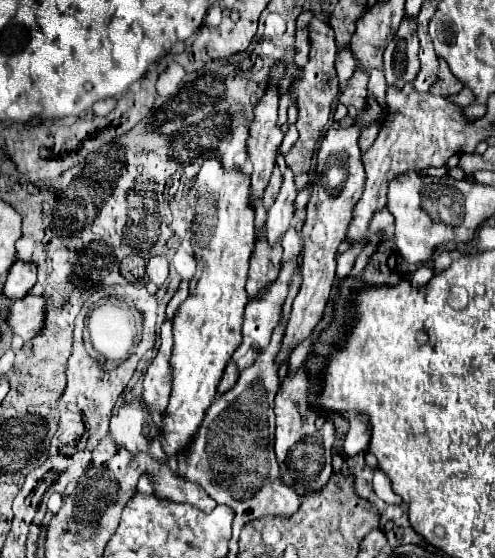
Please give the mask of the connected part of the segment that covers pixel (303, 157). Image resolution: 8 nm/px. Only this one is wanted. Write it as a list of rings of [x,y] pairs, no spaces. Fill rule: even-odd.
[[[313,17],[309,21],[309,45],[311,45],[309,61],[301,69],[301,73],[297,77],[293,77],[293,81],[289,85],[291,99],[297,105],[297,111],[299,111],[299,117],[297,117],[297,123],[295,123],[297,131],[299,131],[299,139],[291,147],[291,151],[285,155],[285,163],[295,175],[309,171],[315,147],[321,139],[321,131],[323,131],[323,127],[329,119],[329,113],[331,113],[331,103],[339,93],[339,79],[337,79],[337,73],[335,73],[335,67],[333,67],[333,61],[335,61],[335,55],[337,55],[335,33],[325,21],[321,21],[317,17]]]

